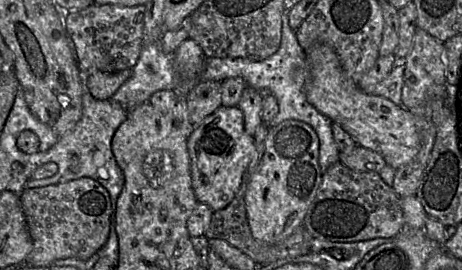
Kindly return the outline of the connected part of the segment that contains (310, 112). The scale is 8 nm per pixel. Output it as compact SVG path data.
M285 16L282 27L282 38L279 49L270 57L262 61L253 61L244 58L216 58L207 57L201 73L201 80L221 82L226 78L242 78L256 90L268 89L275 96L279 105L277 115L265 124L269 128L275 127L286 120L300 120L309 124L319 138L319 165L325 173L331 165L339 160L340 150L335 143L330 118L320 113L306 98L305 88L310 78L306 61L306 52L300 47L296 38L296 30L290 28Z

